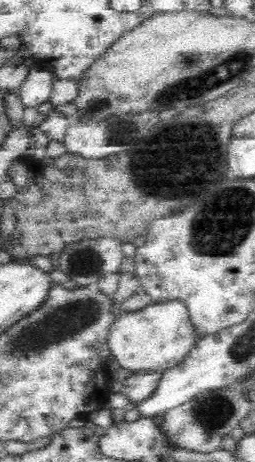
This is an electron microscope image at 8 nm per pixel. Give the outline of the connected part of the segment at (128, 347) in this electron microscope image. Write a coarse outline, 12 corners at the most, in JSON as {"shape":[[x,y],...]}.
{"shape":[[181,299],[119,313],[115,361],[175,367],[199,339]]}

